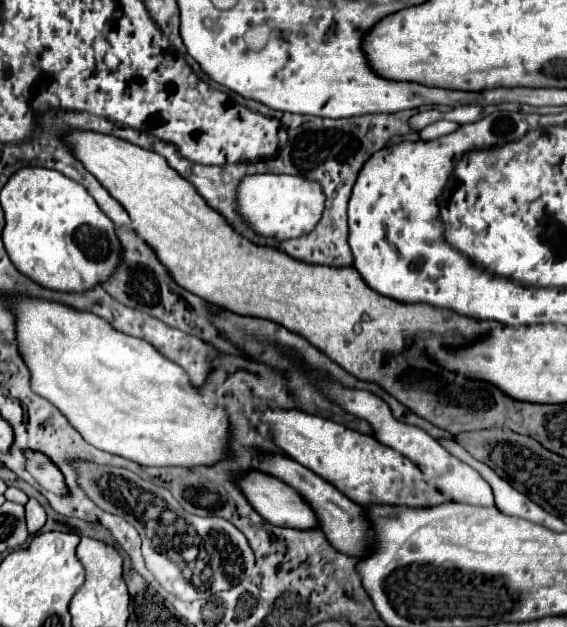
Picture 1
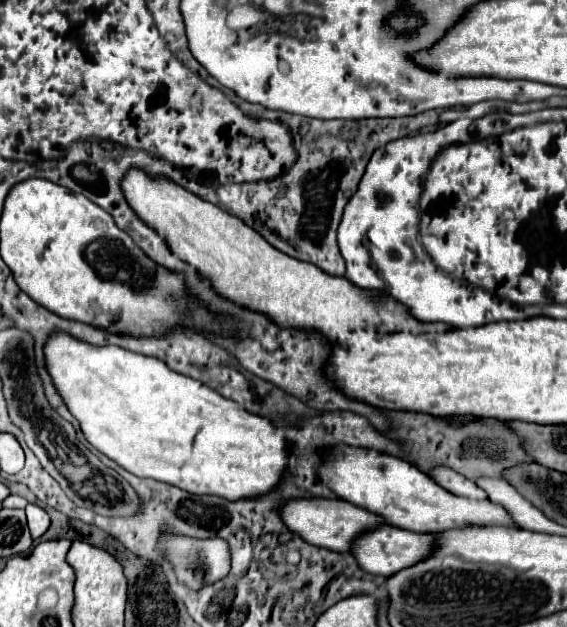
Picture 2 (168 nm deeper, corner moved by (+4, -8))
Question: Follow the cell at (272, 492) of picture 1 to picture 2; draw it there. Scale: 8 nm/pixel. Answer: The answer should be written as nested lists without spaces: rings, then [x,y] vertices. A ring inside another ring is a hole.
[[[321,497],[289,499],[279,507],[279,515],[285,527],[291,529],[291,533],[299,535],[303,541],[331,551],[339,551],[339,553],[347,553],[351,541],[363,531],[383,525],[383,519],[379,519],[377,515],[371,515],[369,511],[361,511],[359,507],[351,503],[343,503],[341,499],[321,499]]]

